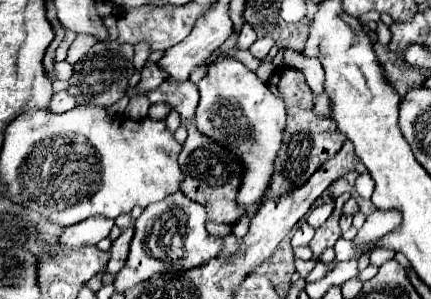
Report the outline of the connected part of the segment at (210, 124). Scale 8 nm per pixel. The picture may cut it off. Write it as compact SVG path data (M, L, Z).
M222 59L212 63L198 83L200 103L196 109L196 127L208 139L214 139L222 145L230 155L234 155L244 173L238 189L236 203L244 209L244 215L234 225L234 235L242 239L250 227L250 215L246 209L260 205L270 187L270 179L274 173L274 159L282 149L282 137L286 129L286 109L282 99L274 97L264 81L256 77L254 71L246 69L238 59Z

